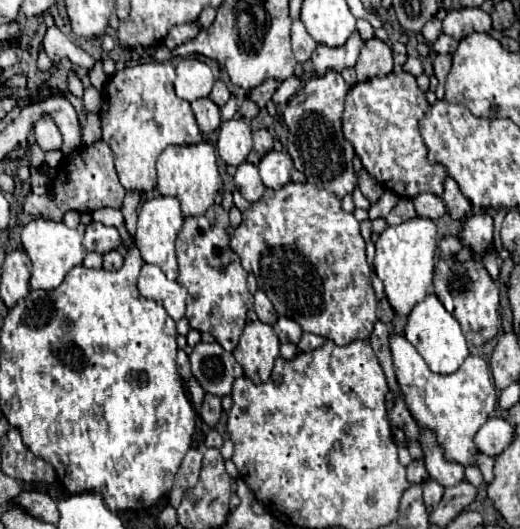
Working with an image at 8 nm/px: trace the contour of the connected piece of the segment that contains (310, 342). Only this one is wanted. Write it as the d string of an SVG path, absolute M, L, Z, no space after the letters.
M305 332L305 334L301 336L301 342L299 342L297 346L299 346L301 352L307 352L307 350L315 350L315 348L319 348L323 342L325 342L323 336L317 336L317 334Z

